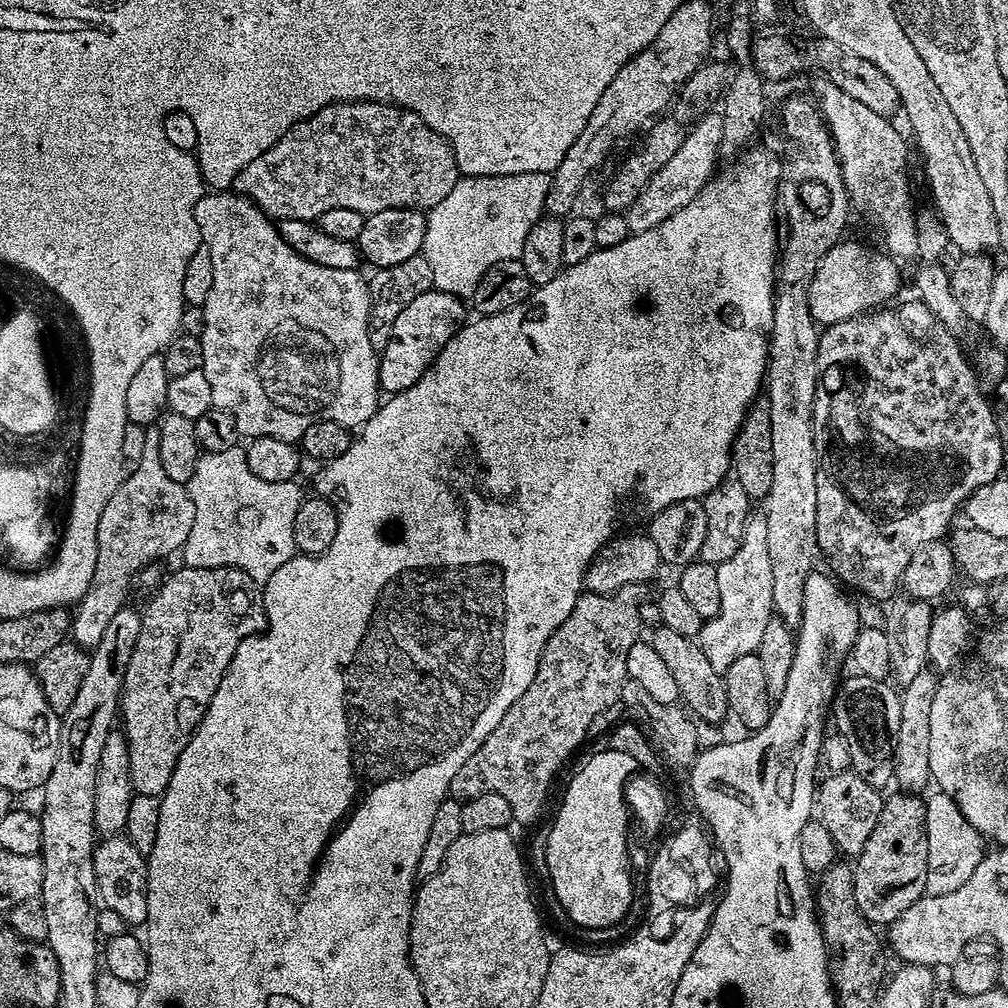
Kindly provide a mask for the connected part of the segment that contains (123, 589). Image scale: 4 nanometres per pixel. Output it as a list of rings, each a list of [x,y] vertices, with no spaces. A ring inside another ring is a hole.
[[[159,427],[148,428],[146,434],[146,450],[142,450],[142,458],[135,461],[136,468],[127,473],[121,480],[118,490],[106,502],[106,510],[102,510],[102,518],[98,522],[98,558],[94,566],[94,578],[90,578],[90,586],[86,586],[86,594],[82,594],[74,608],[70,636],[75,643],[85,650],[95,648],[98,638],[106,631],[106,626],[118,610],[129,603],[128,591],[132,588],[132,576],[139,577],[145,568],[153,567],[163,556],[171,552],[179,553],[183,549],[186,538],[190,538],[190,530],[194,526],[194,502],[190,502],[190,494],[185,485],[174,482],[166,469],[162,467],[158,454]]]

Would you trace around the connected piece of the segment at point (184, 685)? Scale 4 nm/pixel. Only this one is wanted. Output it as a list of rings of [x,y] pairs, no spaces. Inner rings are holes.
[[[180,566],[166,580],[155,589],[157,592],[152,601],[142,608],[142,630],[138,630],[138,642],[134,642],[130,666],[126,666],[124,690],[120,697],[119,715],[122,724],[124,720],[122,731],[128,740],[132,785],[142,796],[163,796],[174,774],[174,766],[178,766],[182,750],[186,750],[192,733],[202,722],[218,690],[218,682],[222,682],[238,646],[249,636],[263,633],[266,628],[261,585],[253,582],[250,574],[240,568]]]

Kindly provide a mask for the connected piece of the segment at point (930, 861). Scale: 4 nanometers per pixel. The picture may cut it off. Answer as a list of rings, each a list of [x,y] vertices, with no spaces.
[[[932,790],[924,800],[924,825],[928,835],[928,857],[926,858],[926,886],[925,893],[930,896],[941,896],[950,894],[974,874],[974,866],[982,862],[986,855],[985,837],[981,836],[980,831],[958,810],[958,806],[939,790]]]

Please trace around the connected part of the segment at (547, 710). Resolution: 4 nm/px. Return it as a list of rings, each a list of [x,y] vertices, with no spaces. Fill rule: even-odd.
[[[585,591],[576,599],[574,602],[574,610],[570,610],[566,622],[562,622],[562,626],[558,626],[558,630],[554,630],[554,634],[550,634],[550,638],[546,642],[542,654],[538,657],[534,682],[530,682],[530,686],[526,686],[522,698],[518,698],[518,702],[514,702],[510,706],[510,710],[506,710],[502,714],[502,722],[498,722],[498,726],[494,726],[494,730],[490,730],[486,742],[482,742],[482,746],[478,746],[478,750],[474,750],[474,754],[470,754],[470,758],[466,758],[466,762],[462,762],[462,767],[459,768],[458,774],[454,774],[454,778],[450,778],[448,794],[451,799],[463,802],[470,798],[478,798],[478,794],[502,794],[502,798],[506,798],[506,802],[510,802],[512,819],[517,825],[519,823],[532,824],[539,818],[540,811],[543,810],[544,803],[548,800],[548,791],[552,788],[552,779],[559,774],[560,767],[575,754],[576,747],[587,738],[588,731],[592,728],[592,723],[594,723],[607,708],[617,707],[618,701],[620,700],[622,686],[624,681],[628,679],[626,654],[630,650],[630,646],[634,646],[641,639],[640,634],[642,634],[642,627],[638,618],[639,606],[637,597],[634,598],[628,595],[632,594],[625,594],[623,591],[619,591],[612,593],[611,596],[607,596],[606,594]]]

